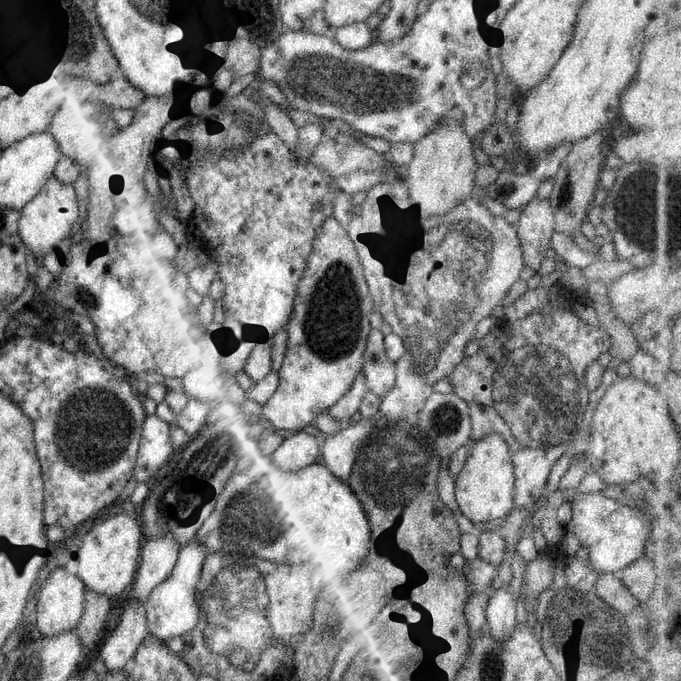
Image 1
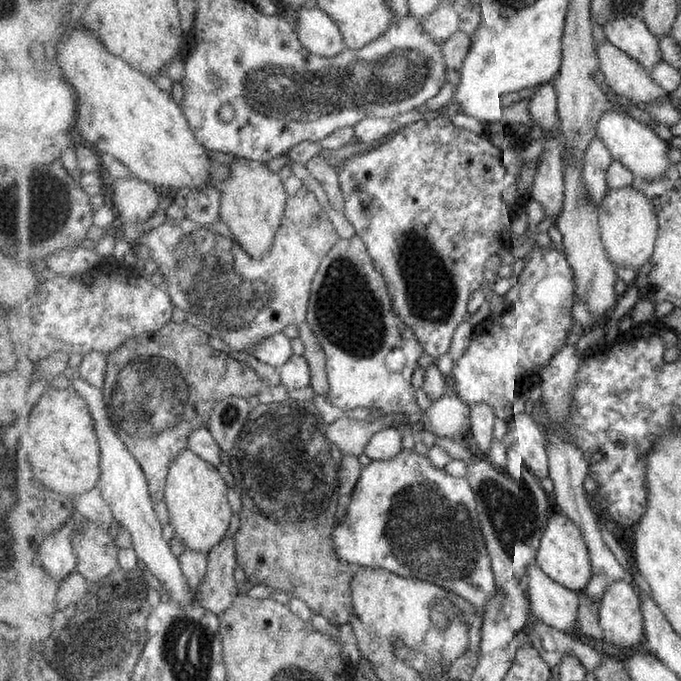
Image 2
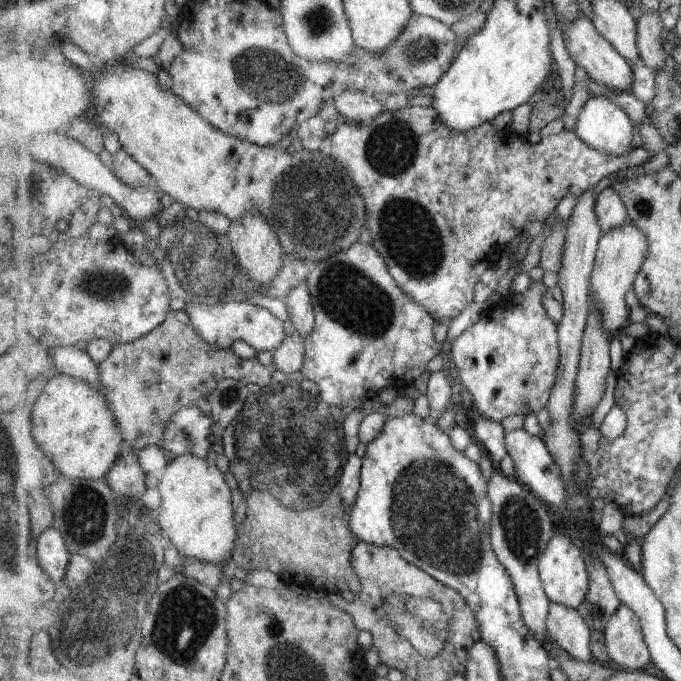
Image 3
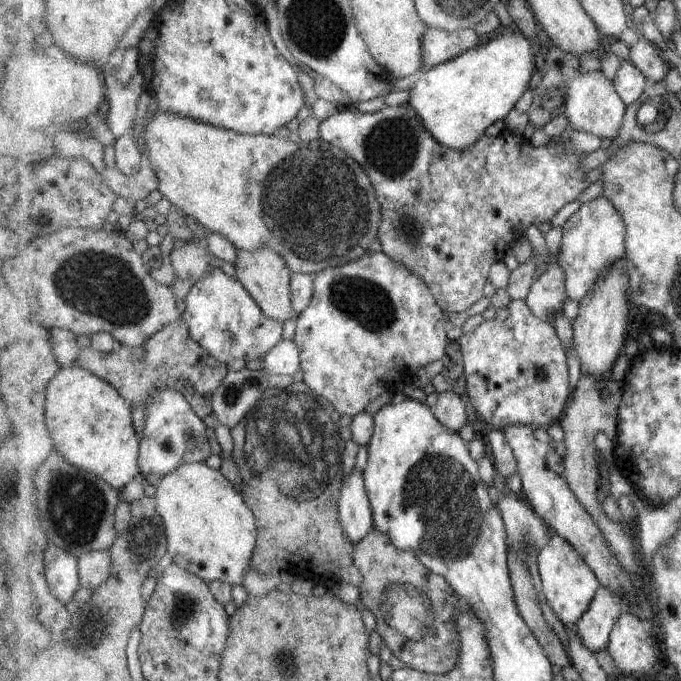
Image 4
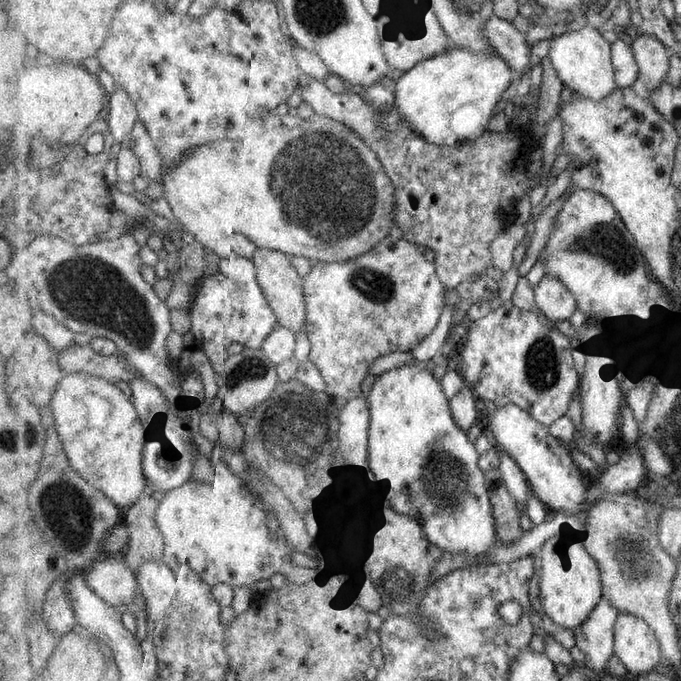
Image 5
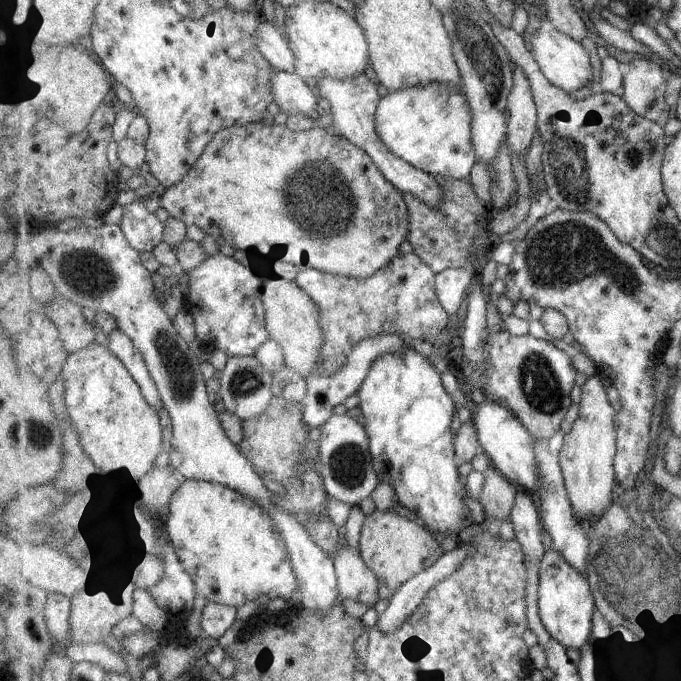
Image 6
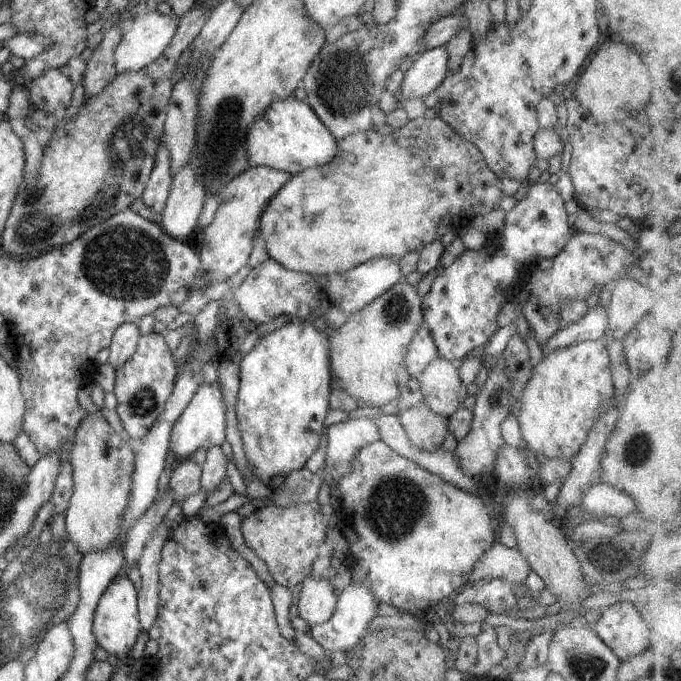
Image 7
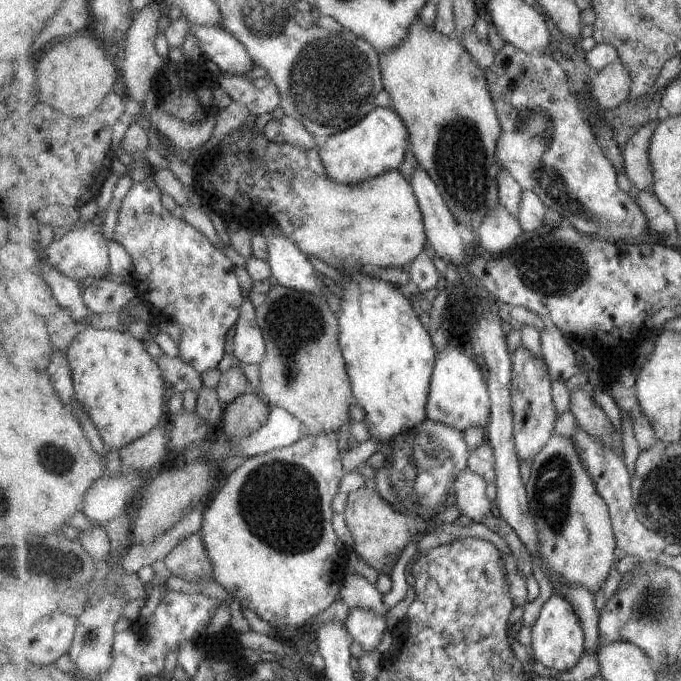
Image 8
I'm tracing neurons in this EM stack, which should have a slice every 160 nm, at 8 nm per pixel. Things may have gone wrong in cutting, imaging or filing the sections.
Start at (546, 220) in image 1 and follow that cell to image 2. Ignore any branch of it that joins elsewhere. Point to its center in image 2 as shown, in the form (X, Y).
(137, 202)

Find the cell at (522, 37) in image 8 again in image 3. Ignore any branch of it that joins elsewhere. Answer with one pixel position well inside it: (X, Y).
(604, 125)

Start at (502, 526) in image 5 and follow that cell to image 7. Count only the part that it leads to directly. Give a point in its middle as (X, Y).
(184, 479)

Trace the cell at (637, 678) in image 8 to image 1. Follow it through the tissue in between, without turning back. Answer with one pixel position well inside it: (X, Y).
(58, 604)

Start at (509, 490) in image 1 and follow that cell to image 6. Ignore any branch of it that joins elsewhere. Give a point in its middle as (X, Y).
(230, 546)

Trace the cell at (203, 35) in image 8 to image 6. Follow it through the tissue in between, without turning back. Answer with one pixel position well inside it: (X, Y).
(293, 95)

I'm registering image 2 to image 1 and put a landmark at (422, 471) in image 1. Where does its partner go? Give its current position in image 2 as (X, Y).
(263, 478)

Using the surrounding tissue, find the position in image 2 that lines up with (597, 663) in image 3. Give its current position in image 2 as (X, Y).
(596, 650)

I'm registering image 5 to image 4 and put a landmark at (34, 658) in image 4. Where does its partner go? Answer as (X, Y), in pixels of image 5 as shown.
(32, 671)

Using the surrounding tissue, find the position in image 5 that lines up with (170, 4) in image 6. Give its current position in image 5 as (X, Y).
(168, 17)

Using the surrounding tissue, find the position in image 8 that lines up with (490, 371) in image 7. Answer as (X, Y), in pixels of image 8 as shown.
(190, 371)

